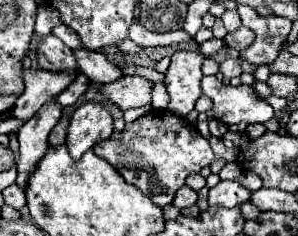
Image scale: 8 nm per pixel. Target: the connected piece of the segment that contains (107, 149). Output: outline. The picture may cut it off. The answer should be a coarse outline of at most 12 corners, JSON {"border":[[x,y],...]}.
{"border":[[151,109],[95,153],[159,207],[215,159],[195,127]]}

